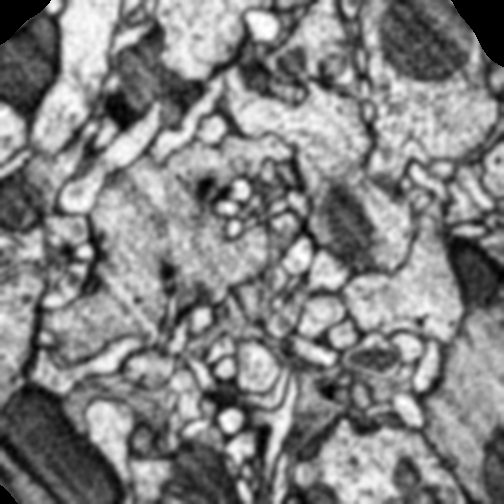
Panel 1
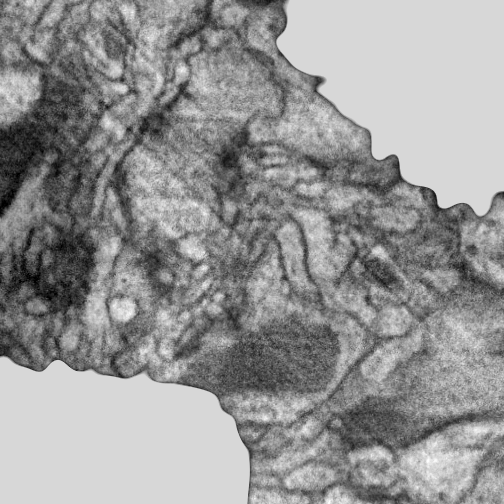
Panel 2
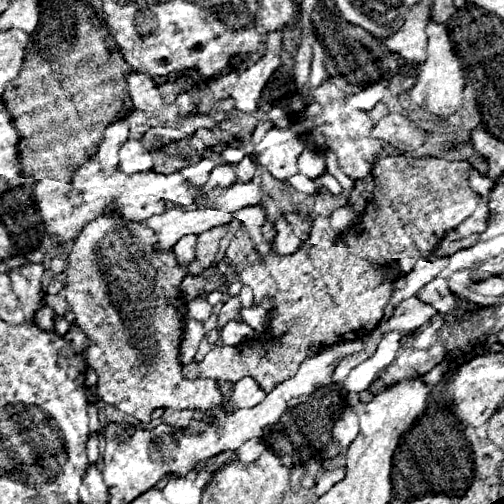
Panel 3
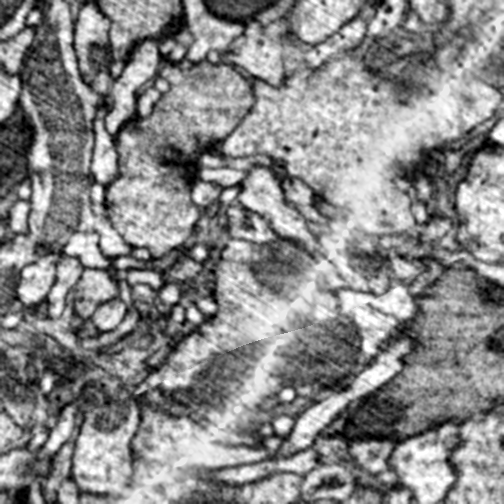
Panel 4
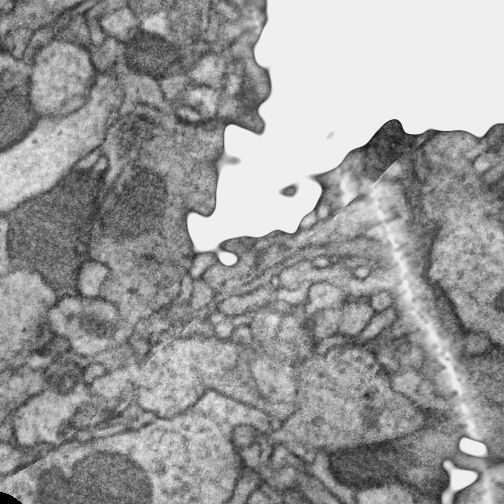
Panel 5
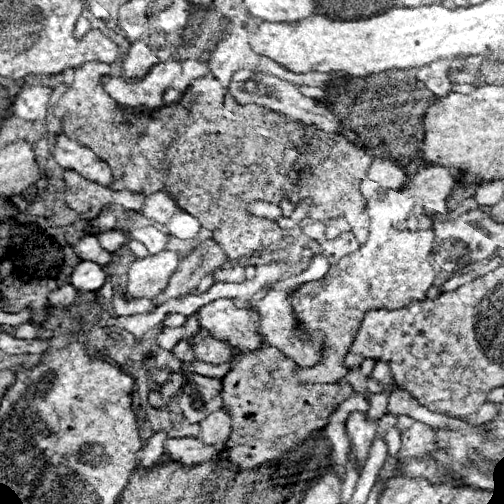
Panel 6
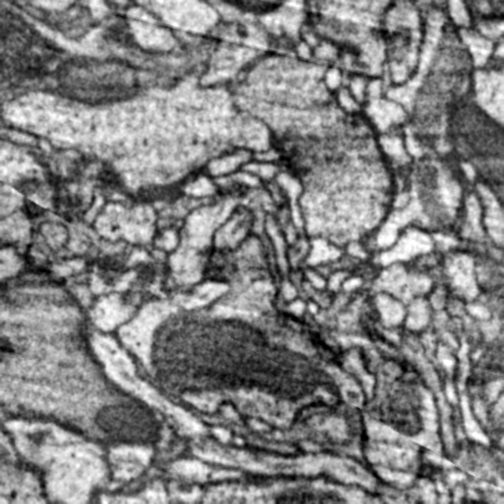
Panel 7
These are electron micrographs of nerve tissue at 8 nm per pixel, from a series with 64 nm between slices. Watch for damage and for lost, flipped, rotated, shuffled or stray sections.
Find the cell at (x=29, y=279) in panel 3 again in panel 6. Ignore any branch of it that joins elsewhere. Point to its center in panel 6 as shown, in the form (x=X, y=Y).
(x=361, y=429)

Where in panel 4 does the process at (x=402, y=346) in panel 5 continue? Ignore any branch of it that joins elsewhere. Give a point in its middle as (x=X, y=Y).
(x=363, y=267)

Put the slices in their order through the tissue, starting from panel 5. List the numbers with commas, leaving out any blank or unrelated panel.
5, 6, 1, 3, 2, 7, 4

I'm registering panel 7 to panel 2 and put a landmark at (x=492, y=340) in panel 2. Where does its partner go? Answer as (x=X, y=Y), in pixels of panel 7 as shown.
(x=0, y=334)

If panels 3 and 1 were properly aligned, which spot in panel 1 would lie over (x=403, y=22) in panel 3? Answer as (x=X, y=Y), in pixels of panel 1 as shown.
(x=158, y=487)

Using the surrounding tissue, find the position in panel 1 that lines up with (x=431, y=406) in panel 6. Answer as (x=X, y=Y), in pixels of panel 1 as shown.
(x=473, y=143)

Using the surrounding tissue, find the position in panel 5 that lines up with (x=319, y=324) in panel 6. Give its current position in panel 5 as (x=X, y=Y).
(x=258, y=367)

